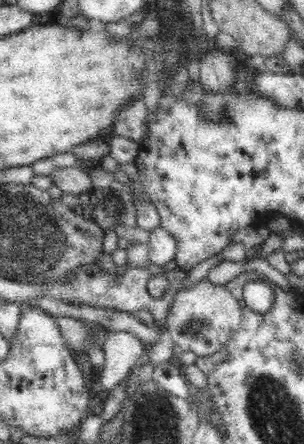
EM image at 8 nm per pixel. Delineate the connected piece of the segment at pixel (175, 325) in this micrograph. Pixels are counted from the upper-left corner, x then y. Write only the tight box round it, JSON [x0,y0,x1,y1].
[166,280,241,359]

